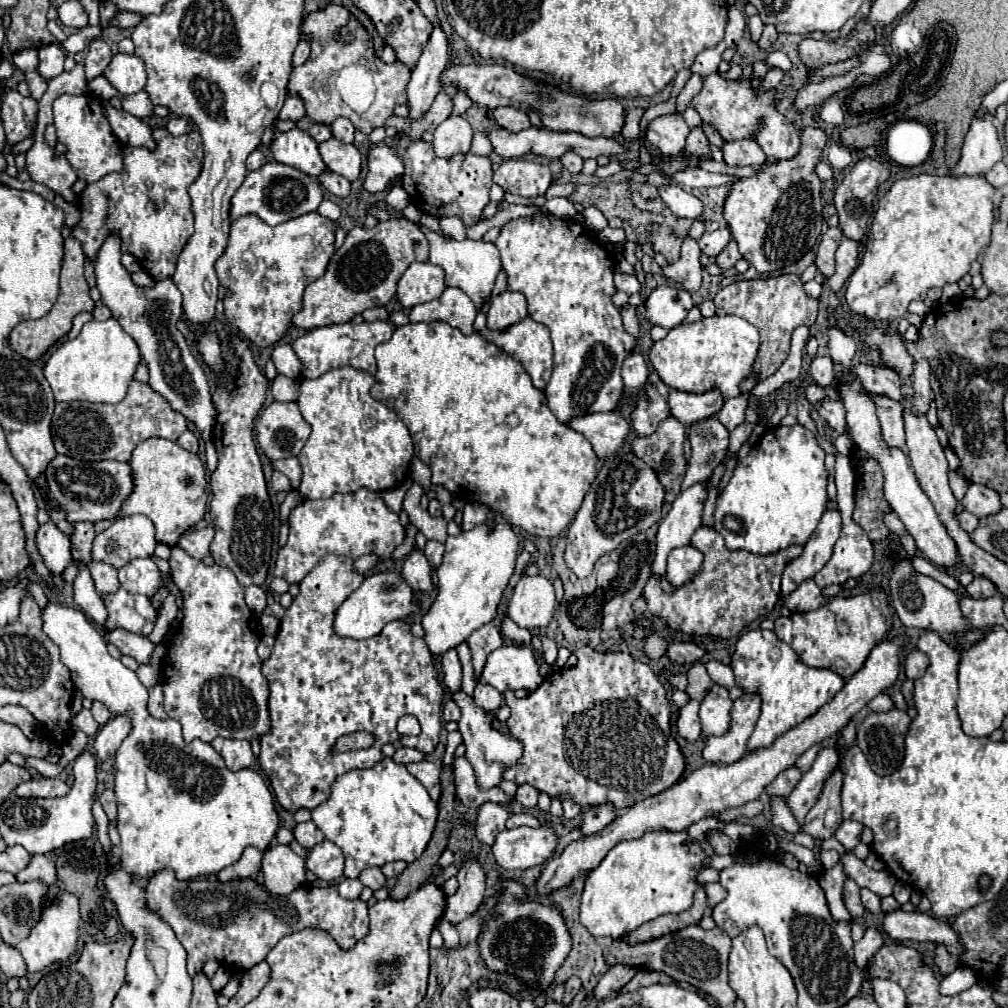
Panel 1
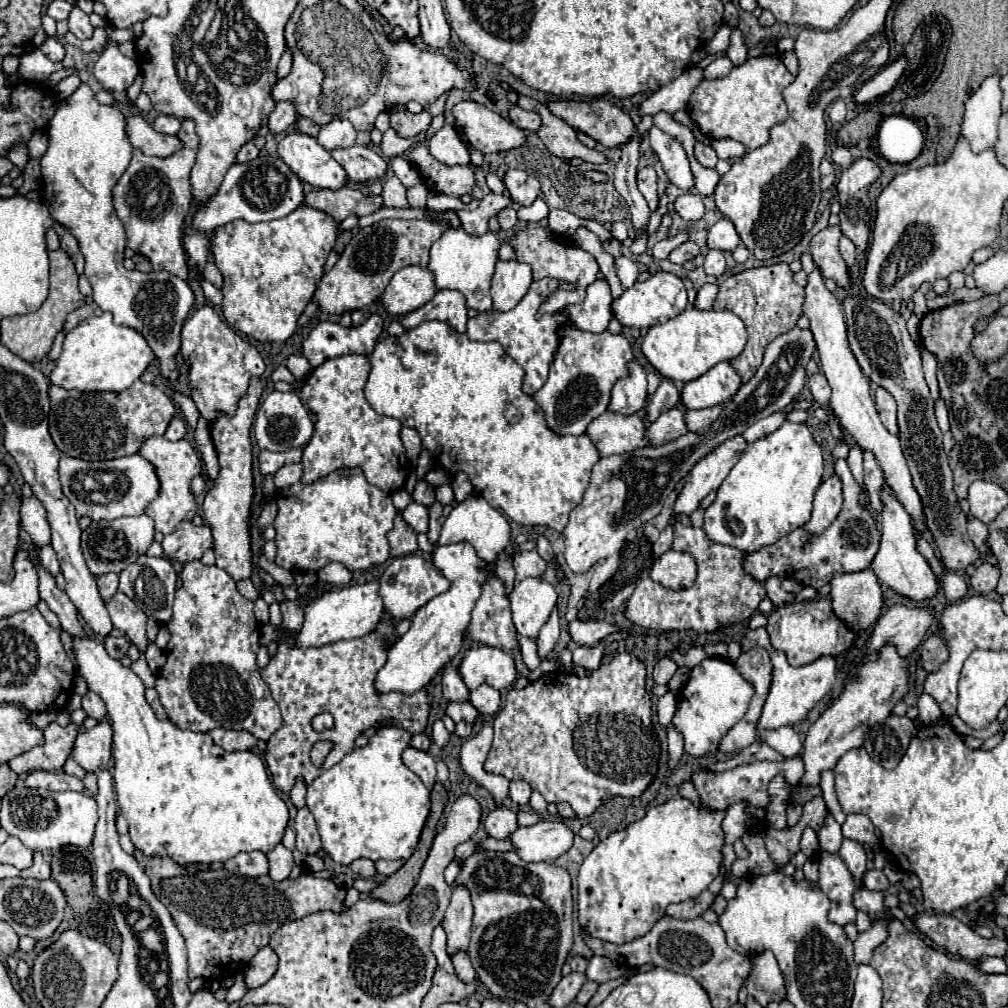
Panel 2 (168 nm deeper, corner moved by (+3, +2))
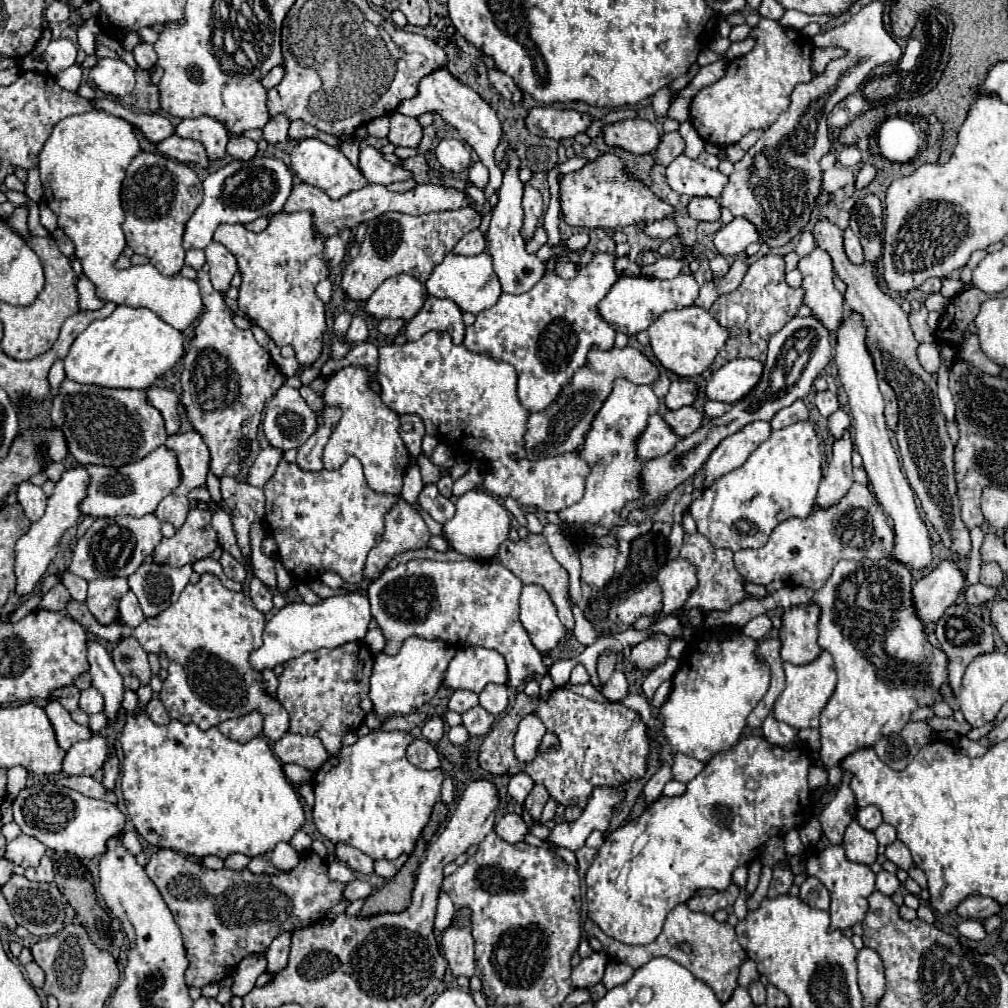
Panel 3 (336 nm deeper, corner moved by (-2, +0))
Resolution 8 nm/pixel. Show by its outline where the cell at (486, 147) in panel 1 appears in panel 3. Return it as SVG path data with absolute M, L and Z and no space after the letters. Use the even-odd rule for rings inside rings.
M476 162L472 168L470 168L470 182L476 184L478 188L484 188L488 184L488 168L482 164L482 162Z

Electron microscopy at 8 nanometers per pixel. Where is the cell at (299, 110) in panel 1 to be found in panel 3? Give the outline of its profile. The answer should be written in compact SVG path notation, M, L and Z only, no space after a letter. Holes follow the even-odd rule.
M282 114L270 118L268 124L262 128L262 132L264 132L264 140L270 142L270 144L284 142L284 140L288 138L288 126L290 126L290 122L288 122L288 118L282 116Z

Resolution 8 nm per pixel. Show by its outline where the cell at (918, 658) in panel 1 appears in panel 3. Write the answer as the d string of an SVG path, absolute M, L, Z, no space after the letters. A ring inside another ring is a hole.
M952 604L950 608L946 608L946 612L942 614L942 618L936 622L936 636L940 642L940 648L948 654L948 670L950 670L950 686L952 686L952 694L958 696L960 694L960 680L964 670L968 668L968 664L986 652L994 652L994 630L988 622L982 620L982 616L974 614L968 606L962 604Z

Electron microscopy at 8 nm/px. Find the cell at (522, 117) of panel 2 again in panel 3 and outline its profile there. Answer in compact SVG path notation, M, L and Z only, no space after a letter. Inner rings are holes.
M538 106L532 108L526 118L526 128L536 136L548 138L574 138L592 124L590 114L582 114L568 108L554 108L554 106Z

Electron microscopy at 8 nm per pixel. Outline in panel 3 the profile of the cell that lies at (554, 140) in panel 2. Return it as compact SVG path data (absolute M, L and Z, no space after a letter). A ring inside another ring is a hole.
M492 68L492 70L488 70L488 80L490 80L490 84L492 84L504 98L508 98L508 100L512 100L512 102L520 102L520 100L522 100L520 88L518 88L518 86L514 84L514 80L512 80L510 76L506 76L504 72Z

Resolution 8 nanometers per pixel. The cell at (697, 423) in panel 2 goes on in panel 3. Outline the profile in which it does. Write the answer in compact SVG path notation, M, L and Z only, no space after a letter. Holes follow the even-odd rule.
M710 400L710 402L706 402L706 406L704 406L704 414L710 416L710 418L718 418L718 416L726 414L730 408L732 408L732 406L726 404L726 402L714 402L714 400Z

